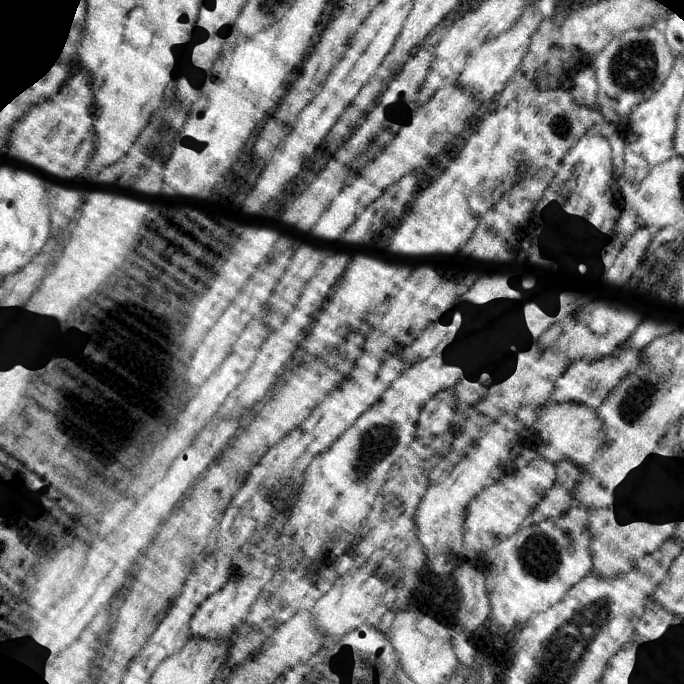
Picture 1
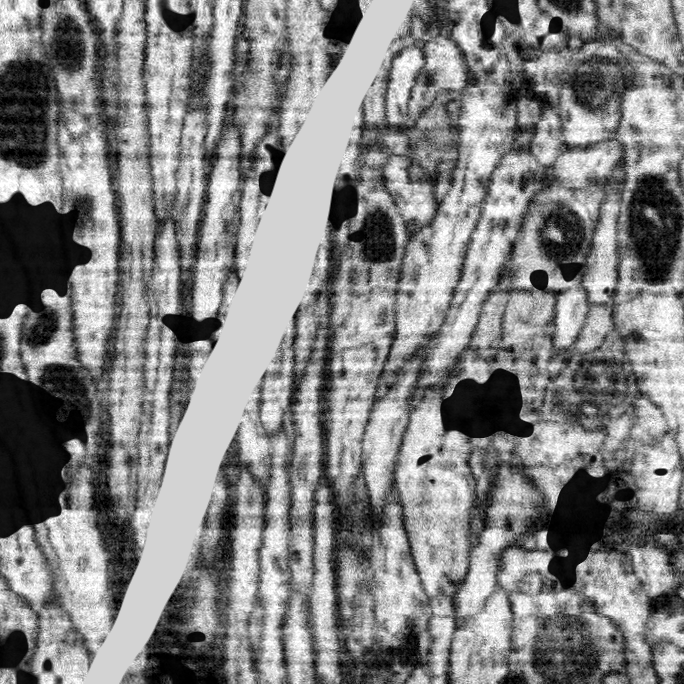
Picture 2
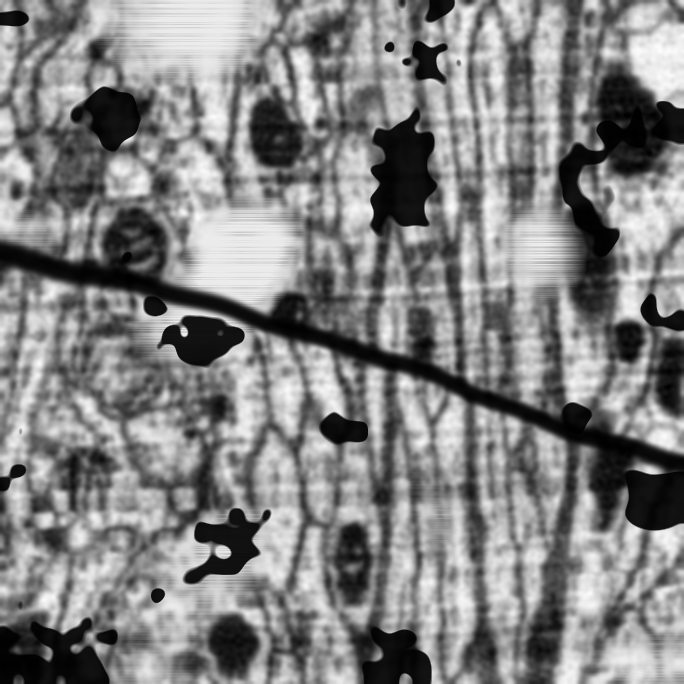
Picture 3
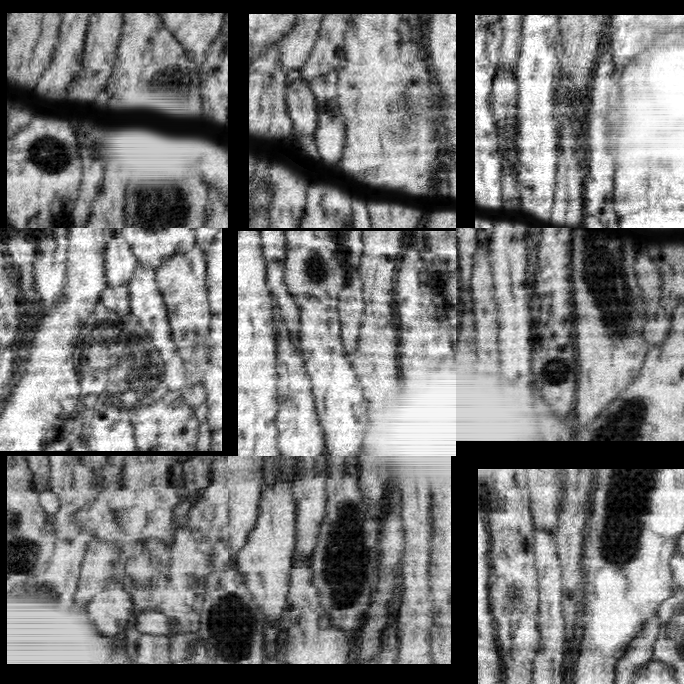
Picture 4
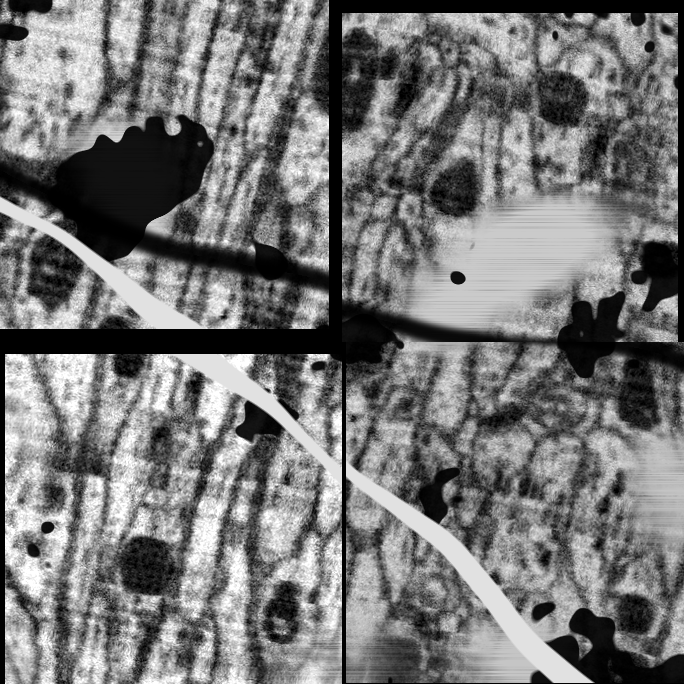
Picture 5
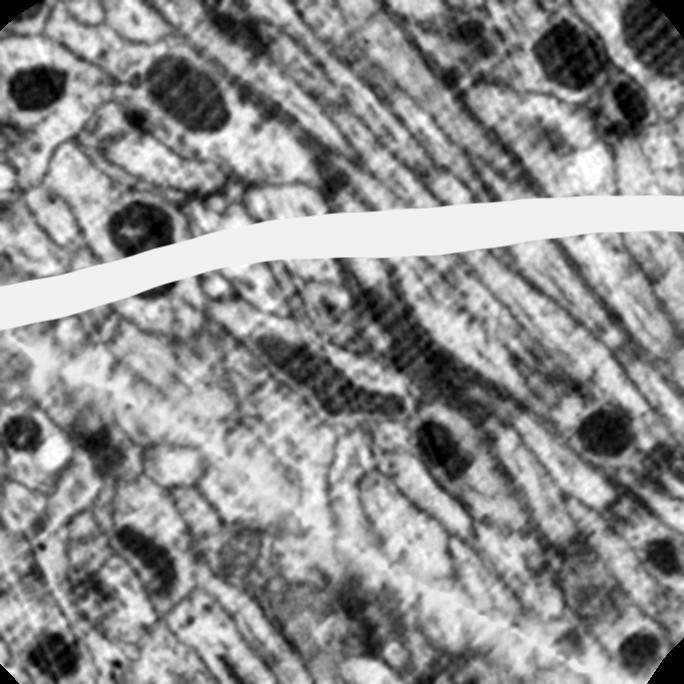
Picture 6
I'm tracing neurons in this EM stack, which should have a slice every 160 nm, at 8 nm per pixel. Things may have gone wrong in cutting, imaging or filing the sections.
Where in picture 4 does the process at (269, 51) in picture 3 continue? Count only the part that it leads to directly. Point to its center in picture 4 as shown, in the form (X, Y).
(302, 104)

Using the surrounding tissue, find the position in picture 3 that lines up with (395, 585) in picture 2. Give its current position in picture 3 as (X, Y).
(316, 565)

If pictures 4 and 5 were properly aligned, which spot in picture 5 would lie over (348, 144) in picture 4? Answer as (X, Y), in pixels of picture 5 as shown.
(394, 116)

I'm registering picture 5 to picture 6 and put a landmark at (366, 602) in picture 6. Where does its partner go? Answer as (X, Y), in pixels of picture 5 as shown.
(464, 523)

